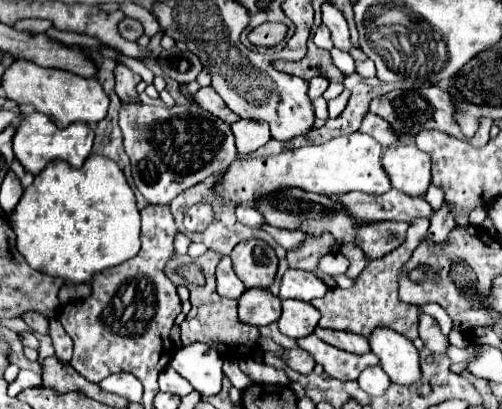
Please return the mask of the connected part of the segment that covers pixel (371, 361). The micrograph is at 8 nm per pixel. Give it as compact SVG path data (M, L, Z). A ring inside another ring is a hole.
M315 333L309 335L309 337L299 339L297 343L305 351L309 351L313 355L315 363L323 365L323 369L331 377L341 379L341 381L355 381L365 367L379 365L377 355L373 355L371 351L365 353L365 355L347 353L347 351L341 351L341 349L337 349L337 347L333 347L333 345L321 341L321 339L317 339Z

